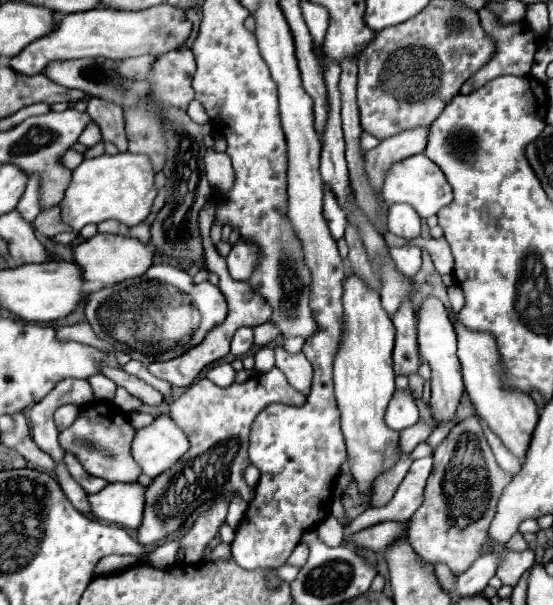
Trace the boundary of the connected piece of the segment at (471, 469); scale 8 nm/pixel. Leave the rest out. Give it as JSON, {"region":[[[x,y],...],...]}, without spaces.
{"region":[[[470,416],[458,422],[434,450],[434,468],[428,476],[424,502],[408,522],[408,544],[422,560],[430,564],[444,562],[454,574],[464,572],[482,556],[482,548],[490,546],[490,550],[500,556],[496,576],[502,584],[516,586],[520,576],[534,564],[534,552],[514,552],[502,542],[494,542],[488,534],[490,522],[496,516],[496,504],[508,482],[510,476],[496,464],[480,420]]]}

